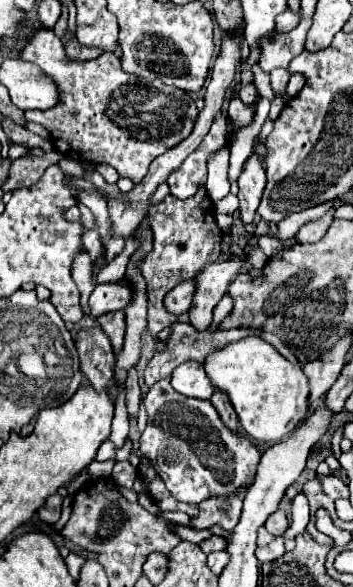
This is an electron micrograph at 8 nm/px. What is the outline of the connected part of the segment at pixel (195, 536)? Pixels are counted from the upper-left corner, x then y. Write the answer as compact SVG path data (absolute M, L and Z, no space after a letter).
M180 525L180 529L176 529L176 531L180 531L180 537L182 539L186 539L186 541L192 541L192 543L200 543L200 541L204 541L204 539L208 539L208 537L212 537L214 533L212 531L194 531L194 529L186 529L186 527L182 527Z

